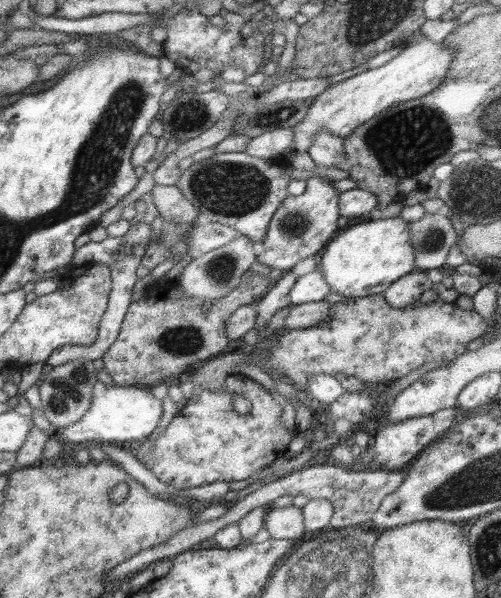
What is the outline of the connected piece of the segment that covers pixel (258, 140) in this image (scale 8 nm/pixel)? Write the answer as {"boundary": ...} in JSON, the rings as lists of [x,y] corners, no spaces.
{"boundary":[[[277,128],[249,139],[244,151],[253,157],[272,162],[279,153],[289,147],[291,141],[293,141],[291,128]]]}

